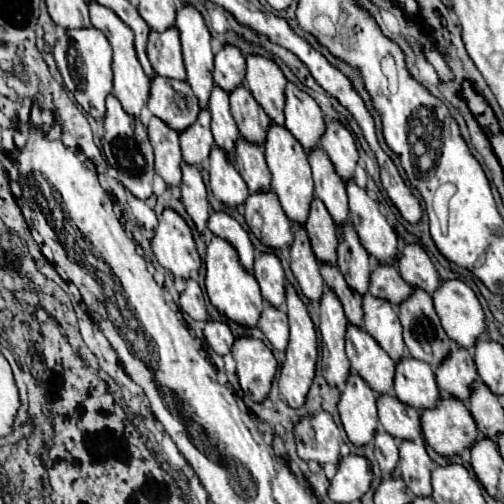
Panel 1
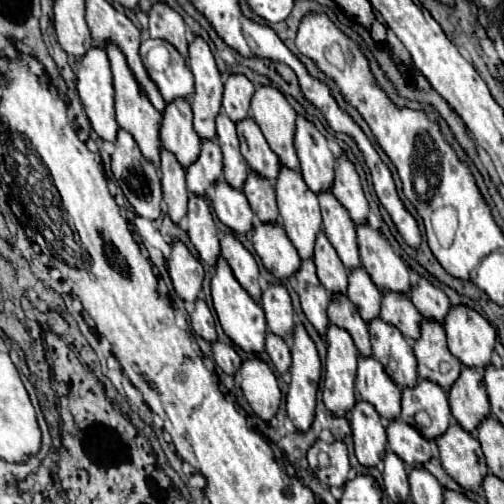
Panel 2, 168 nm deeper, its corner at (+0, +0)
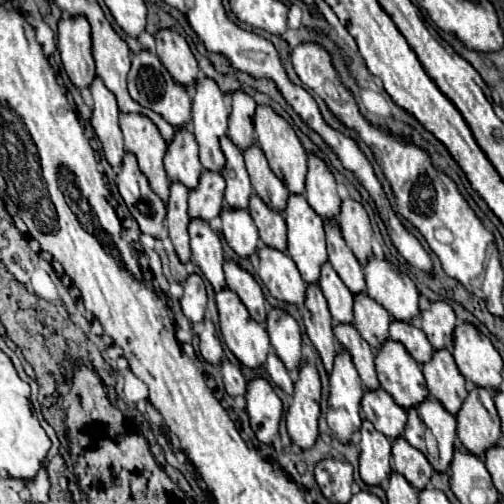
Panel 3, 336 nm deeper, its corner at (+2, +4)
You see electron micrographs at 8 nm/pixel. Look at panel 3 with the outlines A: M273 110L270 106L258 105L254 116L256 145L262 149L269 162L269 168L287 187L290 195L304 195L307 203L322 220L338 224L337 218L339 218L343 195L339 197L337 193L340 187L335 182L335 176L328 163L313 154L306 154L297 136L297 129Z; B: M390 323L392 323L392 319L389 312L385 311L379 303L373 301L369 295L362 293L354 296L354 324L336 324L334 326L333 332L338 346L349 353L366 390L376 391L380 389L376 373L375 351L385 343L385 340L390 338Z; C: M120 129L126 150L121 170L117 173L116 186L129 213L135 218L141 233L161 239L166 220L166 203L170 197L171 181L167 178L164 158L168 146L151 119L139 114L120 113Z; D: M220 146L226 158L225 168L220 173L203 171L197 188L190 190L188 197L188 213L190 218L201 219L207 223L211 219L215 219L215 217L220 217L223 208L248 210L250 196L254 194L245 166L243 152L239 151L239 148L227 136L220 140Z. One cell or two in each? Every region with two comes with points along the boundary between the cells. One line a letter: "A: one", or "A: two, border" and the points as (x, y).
A: two, border (308, 154), (306, 174), (304, 194)
B: two, border (354, 324), (353, 326), (358, 334), (374, 351)
C: two, border (126, 152), (130, 152), (136, 158), (138, 169), (148, 181), (150, 188), (165, 203)
D: two, border (219, 174), (225, 183), (223, 191), (224, 207)

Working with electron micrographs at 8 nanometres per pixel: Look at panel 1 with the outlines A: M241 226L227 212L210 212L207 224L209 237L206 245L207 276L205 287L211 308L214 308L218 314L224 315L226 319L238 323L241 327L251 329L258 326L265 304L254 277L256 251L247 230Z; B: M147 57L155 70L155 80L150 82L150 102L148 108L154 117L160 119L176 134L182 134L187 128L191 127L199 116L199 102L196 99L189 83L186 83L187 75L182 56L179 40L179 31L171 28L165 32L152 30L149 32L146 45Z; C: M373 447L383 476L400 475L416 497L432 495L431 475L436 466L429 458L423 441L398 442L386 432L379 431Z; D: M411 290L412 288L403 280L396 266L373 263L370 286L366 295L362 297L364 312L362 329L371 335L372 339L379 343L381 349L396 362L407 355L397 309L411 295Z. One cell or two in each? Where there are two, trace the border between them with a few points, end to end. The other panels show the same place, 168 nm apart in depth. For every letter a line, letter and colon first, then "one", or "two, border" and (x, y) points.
A: two, border (209, 235), (224, 238), (234, 249), (238, 262), (253, 274)
B: two, border (156, 76), (160, 75), (185, 81)
C: two, border (398, 442), (398, 458), (397, 473)
D: two, border (367, 292), (377, 298), (382, 298), (396, 309)

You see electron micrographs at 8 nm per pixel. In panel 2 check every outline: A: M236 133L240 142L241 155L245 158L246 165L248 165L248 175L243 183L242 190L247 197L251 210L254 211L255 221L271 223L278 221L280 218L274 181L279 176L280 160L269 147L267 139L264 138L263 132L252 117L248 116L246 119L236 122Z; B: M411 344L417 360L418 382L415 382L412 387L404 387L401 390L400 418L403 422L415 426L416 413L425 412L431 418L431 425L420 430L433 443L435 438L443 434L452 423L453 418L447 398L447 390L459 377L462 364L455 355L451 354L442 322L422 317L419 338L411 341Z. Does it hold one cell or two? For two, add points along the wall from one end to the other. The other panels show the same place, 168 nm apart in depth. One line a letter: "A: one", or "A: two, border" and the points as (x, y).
A: two, border (248, 169), (250, 168), (258, 172), (273, 182)
B: two, border (418, 378), (428, 378), (437, 382), (446, 390)

